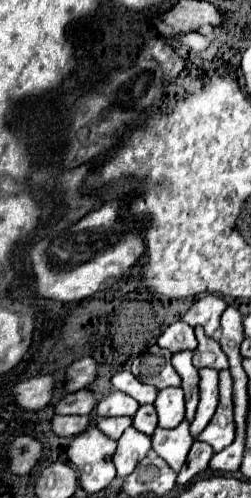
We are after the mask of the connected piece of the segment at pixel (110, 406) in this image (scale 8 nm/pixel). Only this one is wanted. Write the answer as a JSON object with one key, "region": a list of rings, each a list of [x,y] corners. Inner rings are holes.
{"region":[[[114,391],[98,403],[96,415],[98,417],[116,417],[116,415],[130,415],[132,417],[138,411],[138,407],[140,407],[140,403],[136,399],[130,399],[128,395]]]}

